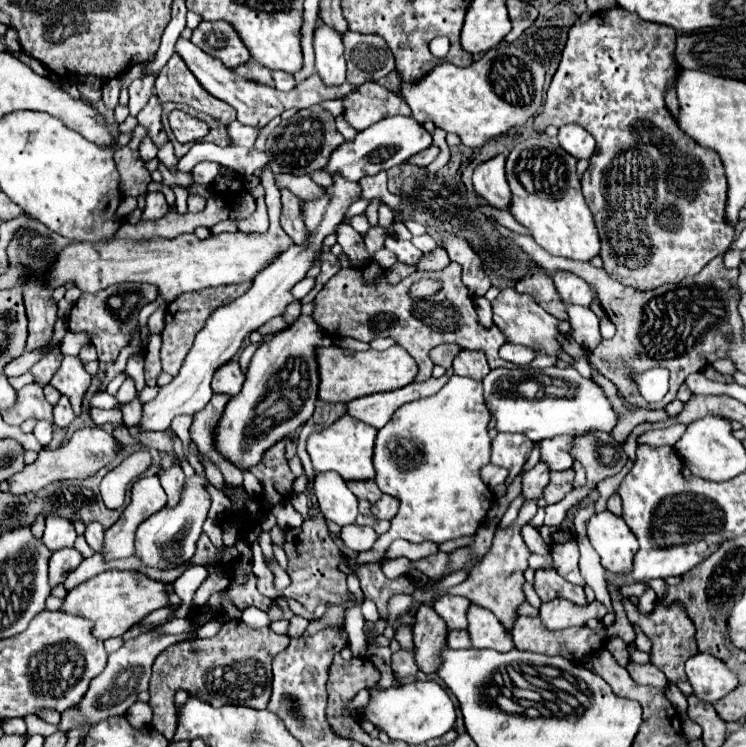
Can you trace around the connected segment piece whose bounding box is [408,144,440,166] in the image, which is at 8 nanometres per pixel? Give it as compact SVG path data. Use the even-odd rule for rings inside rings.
M432 144L432 146L428 146L424 152L418 152L416 156L412 156L408 162L410 162L410 164L416 164L416 166L426 166L426 164L430 164L438 154L440 154L440 148L438 148L436 144Z

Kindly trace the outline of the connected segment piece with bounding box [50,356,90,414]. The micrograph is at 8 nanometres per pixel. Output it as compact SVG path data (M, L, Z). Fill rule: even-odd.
M62 356L62 364L56 370L56 374L52 376L50 384L60 394L66 394L72 404L72 410L76 414L80 414L80 404L82 404L84 392L90 386L90 374L84 370L82 360L76 356Z

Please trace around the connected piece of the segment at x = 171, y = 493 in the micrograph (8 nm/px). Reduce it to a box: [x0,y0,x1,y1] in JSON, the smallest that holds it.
[160,466,186,508]

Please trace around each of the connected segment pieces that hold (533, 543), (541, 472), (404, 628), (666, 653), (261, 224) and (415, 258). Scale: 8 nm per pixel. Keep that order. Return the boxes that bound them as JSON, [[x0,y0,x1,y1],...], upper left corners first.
[[522,526,550,554],[522,462,548,500],[394,624,414,650],[622,598,698,684],[237,197,269,234],[384,234,422,266]]

